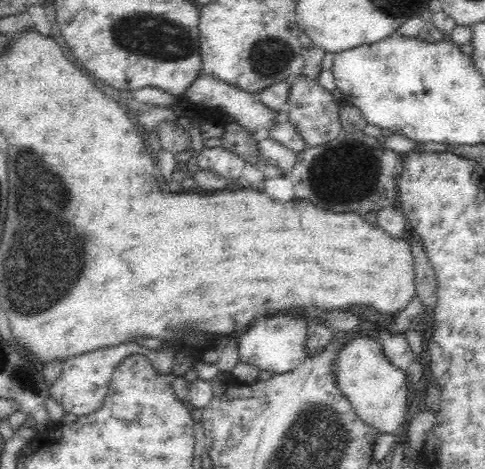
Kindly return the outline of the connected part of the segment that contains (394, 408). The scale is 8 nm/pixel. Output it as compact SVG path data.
M354 337L340 345L332 372L336 386L348 398L360 420L375 427L379 433L393 433L404 423L408 405L408 378L406 372L396 369L388 361L378 340L370 337Z

